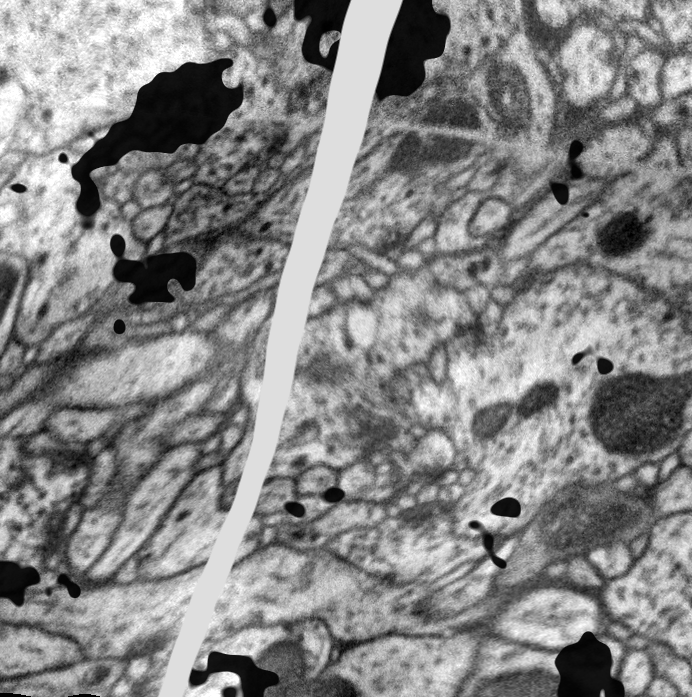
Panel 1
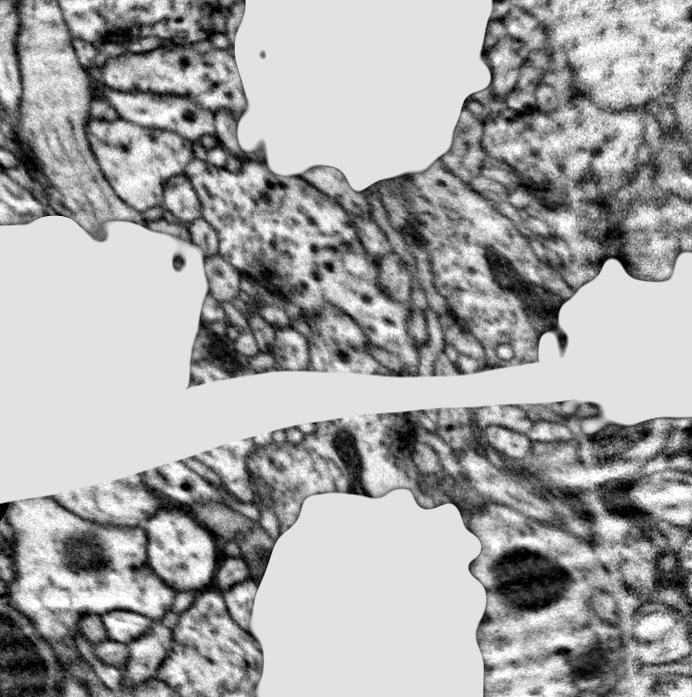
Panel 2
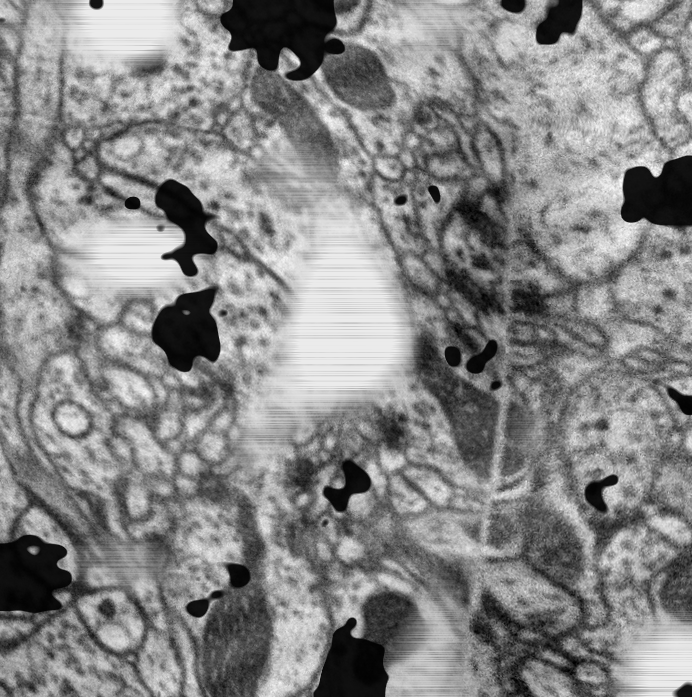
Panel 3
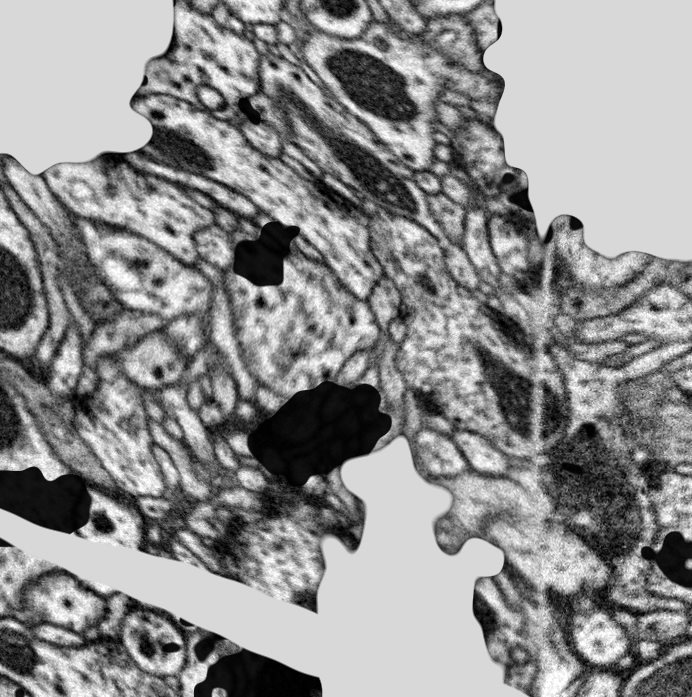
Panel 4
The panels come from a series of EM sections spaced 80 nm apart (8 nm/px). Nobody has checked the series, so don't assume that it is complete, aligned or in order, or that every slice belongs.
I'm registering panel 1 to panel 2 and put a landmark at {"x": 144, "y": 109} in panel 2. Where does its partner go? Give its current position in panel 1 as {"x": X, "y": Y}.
{"x": 143, "y": 523}

